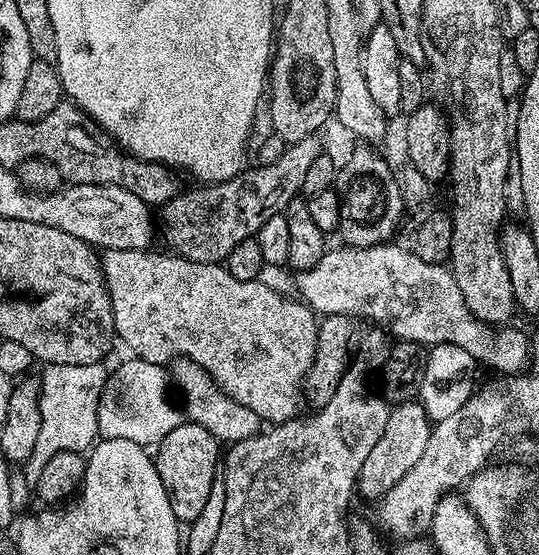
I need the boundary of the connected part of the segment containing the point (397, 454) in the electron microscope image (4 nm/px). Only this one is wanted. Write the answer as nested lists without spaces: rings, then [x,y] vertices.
[[[409,401],[406,403],[395,404],[388,412],[386,429],[381,435],[375,436],[372,448],[369,449],[368,455],[363,456],[360,465],[360,475],[356,479],[356,491],[364,499],[383,500],[384,494],[406,473],[410,473],[410,468],[422,458],[422,453],[426,450],[426,441],[430,441],[430,433],[433,424],[428,418],[423,403],[419,401]]]

